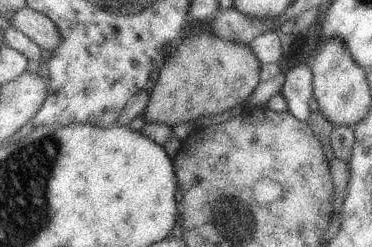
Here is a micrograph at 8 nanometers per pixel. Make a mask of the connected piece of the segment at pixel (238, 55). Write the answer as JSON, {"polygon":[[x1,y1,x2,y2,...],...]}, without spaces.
{"polygon":[[207,30,201,34,186,34,183,42,179,43,177,54,168,60,160,72,157,83,152,87,151,102,143,118,149,124,162,123,172,127,191,120,195,121,197,118,223,114,239,105,245,106,262,83,263,68,259,56,255,54,251,45,243,46,239,42,223,40]]}

